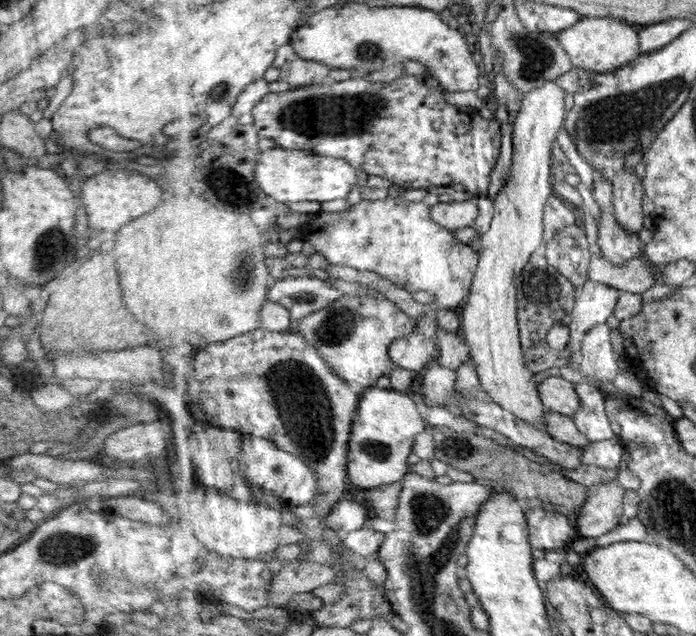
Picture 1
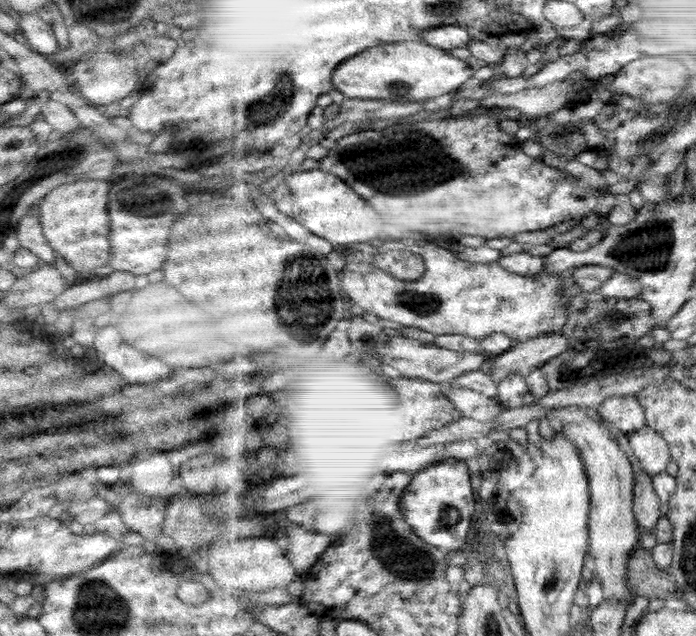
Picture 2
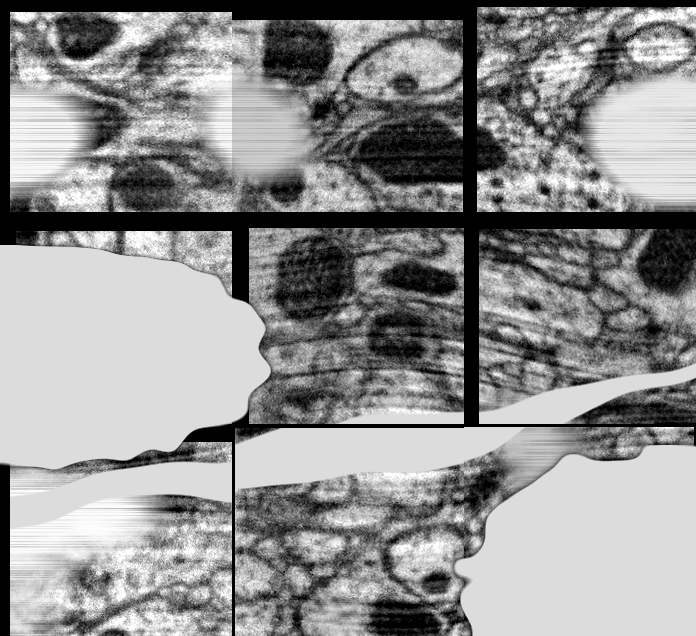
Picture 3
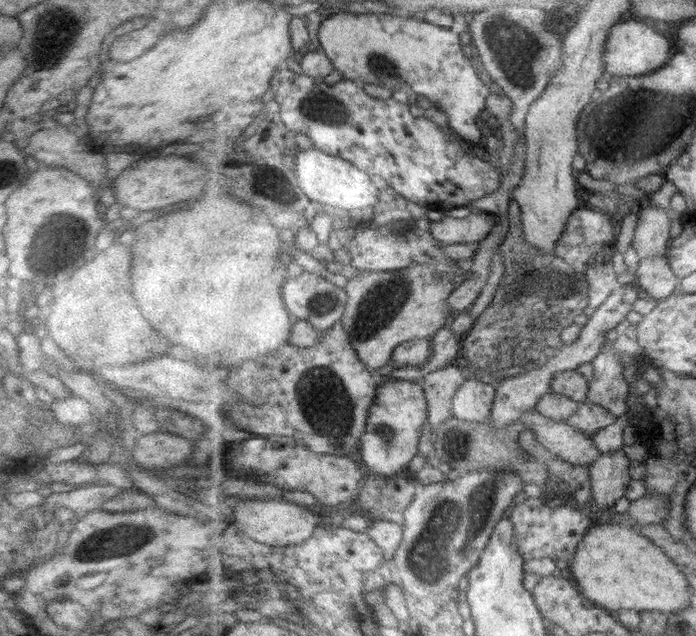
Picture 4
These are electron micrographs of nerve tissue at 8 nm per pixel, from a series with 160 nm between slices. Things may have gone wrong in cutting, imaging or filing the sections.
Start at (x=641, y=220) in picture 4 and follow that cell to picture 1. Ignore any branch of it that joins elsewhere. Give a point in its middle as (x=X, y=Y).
(x=628, y=193)

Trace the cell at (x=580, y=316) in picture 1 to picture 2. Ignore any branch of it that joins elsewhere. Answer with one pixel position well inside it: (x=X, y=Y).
(x=664, y=249)

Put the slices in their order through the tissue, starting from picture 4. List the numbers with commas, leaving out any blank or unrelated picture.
4, 1, 2, 3

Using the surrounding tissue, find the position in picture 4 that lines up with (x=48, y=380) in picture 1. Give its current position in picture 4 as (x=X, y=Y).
(x=72, y=376)

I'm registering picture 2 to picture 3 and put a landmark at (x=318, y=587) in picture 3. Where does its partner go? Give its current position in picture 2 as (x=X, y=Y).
(x=328, y=553)

